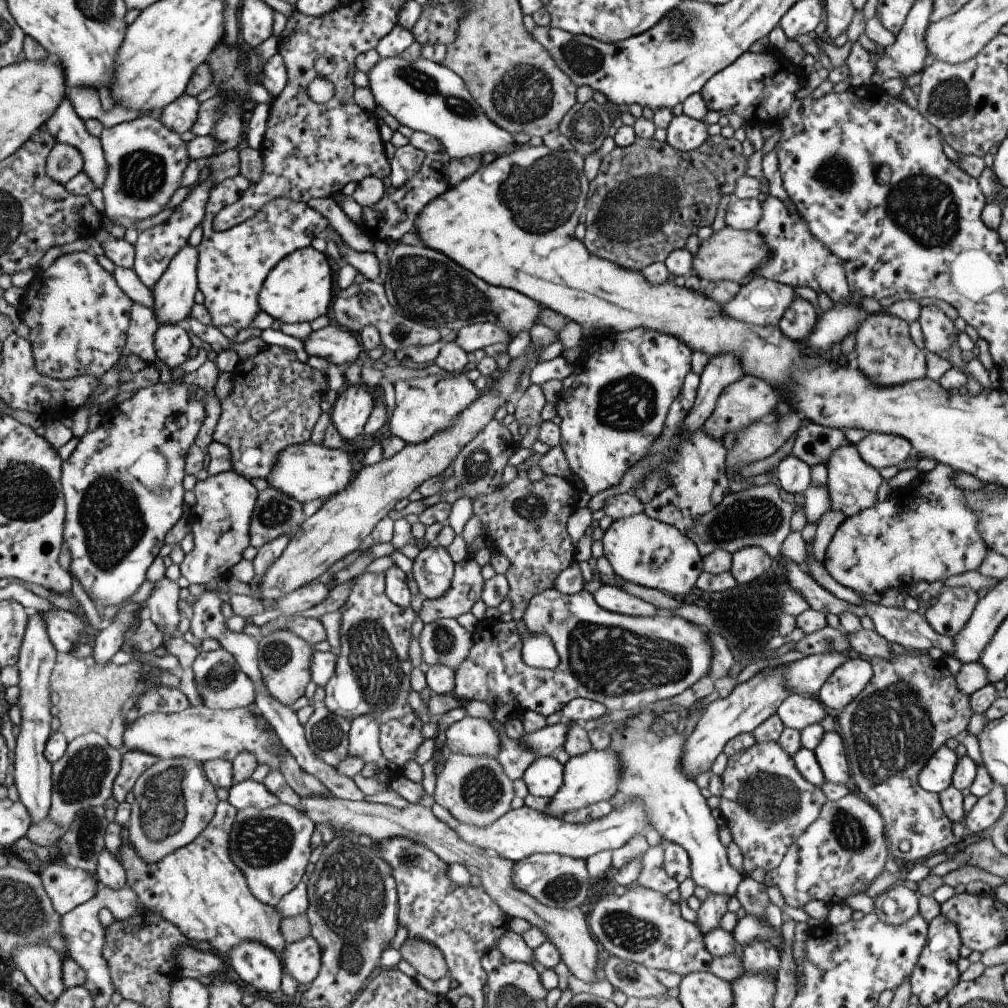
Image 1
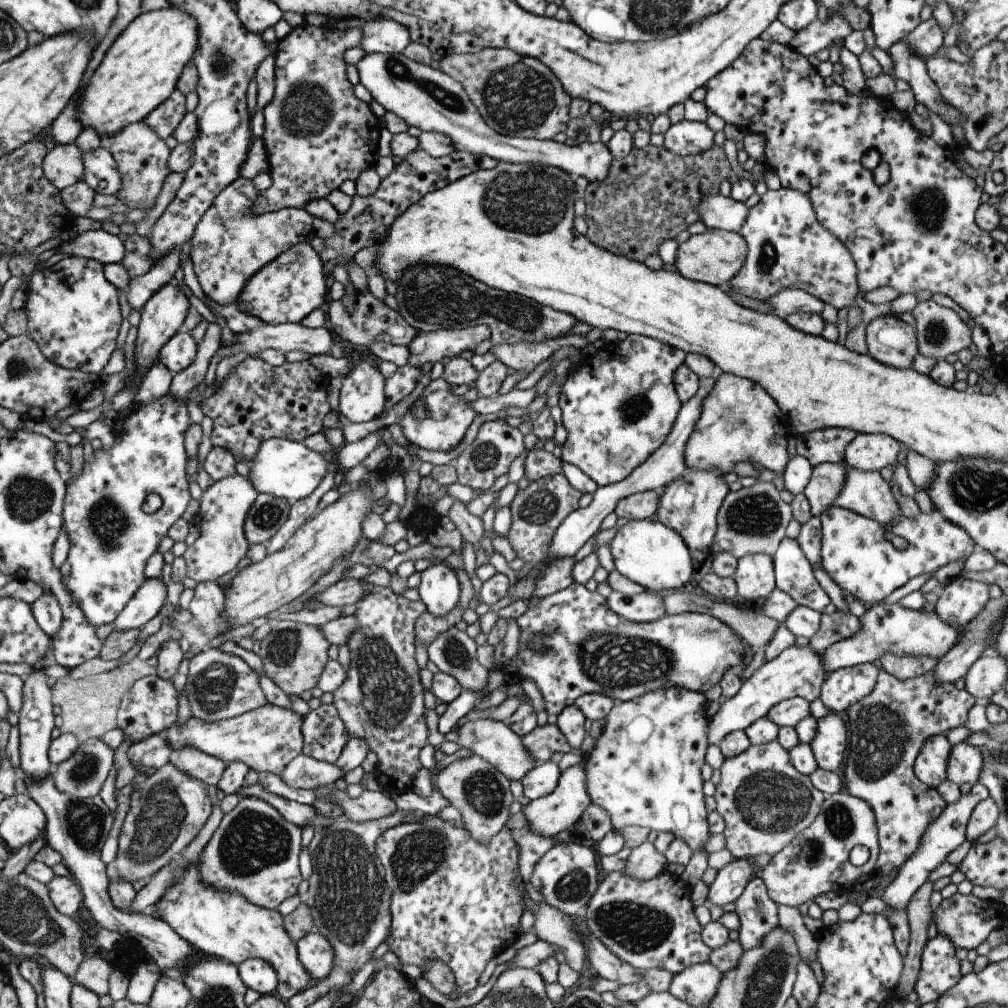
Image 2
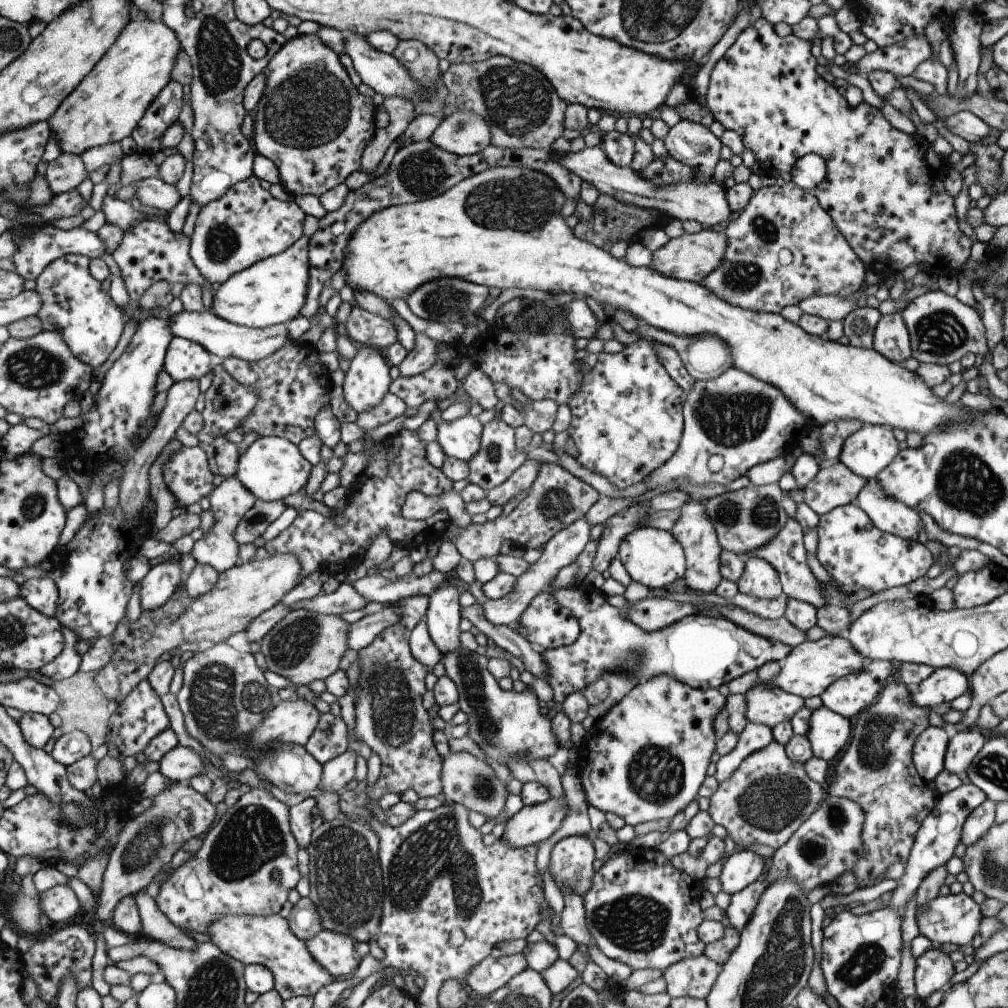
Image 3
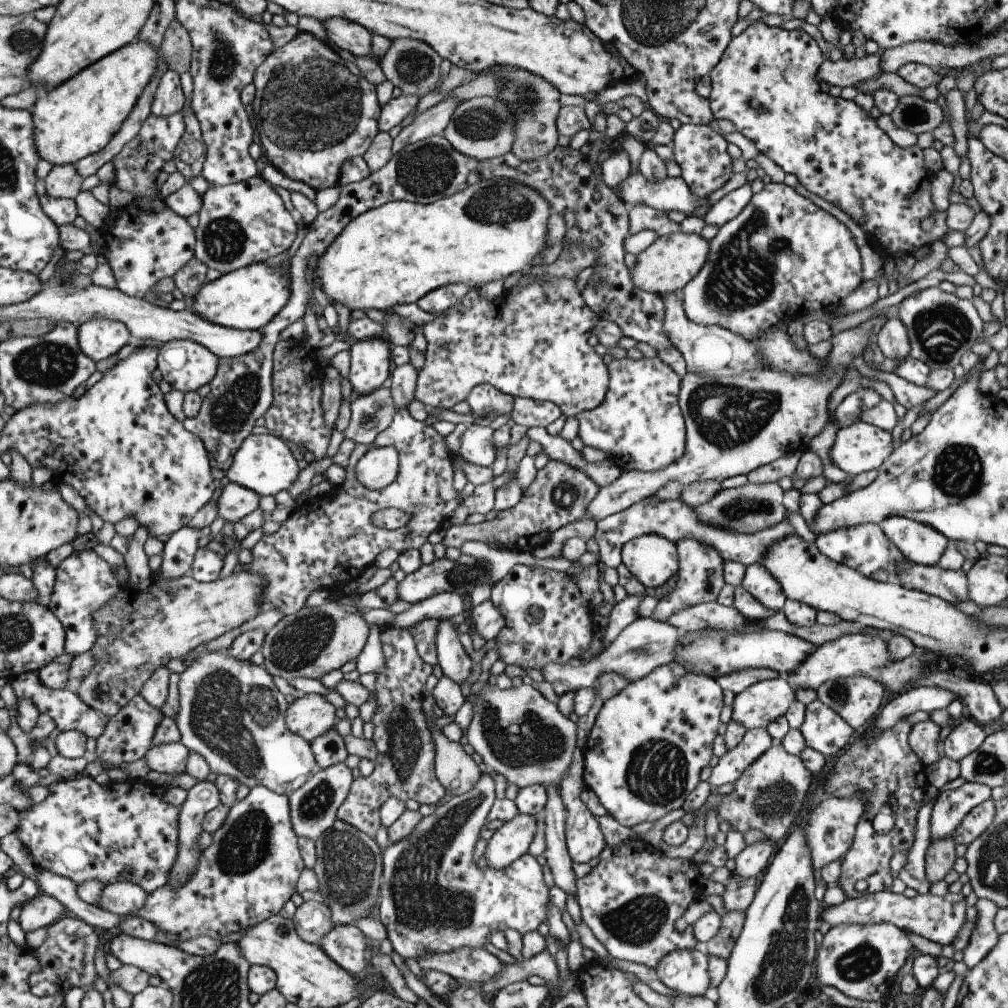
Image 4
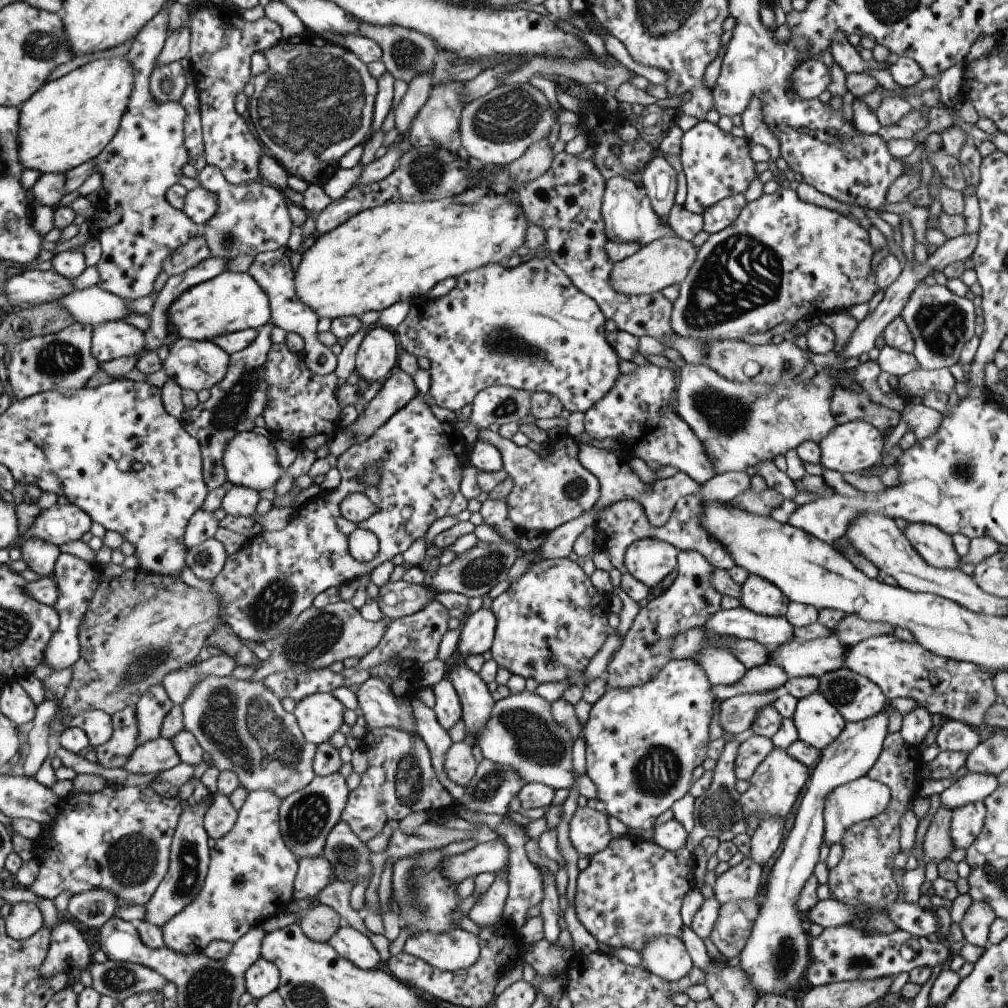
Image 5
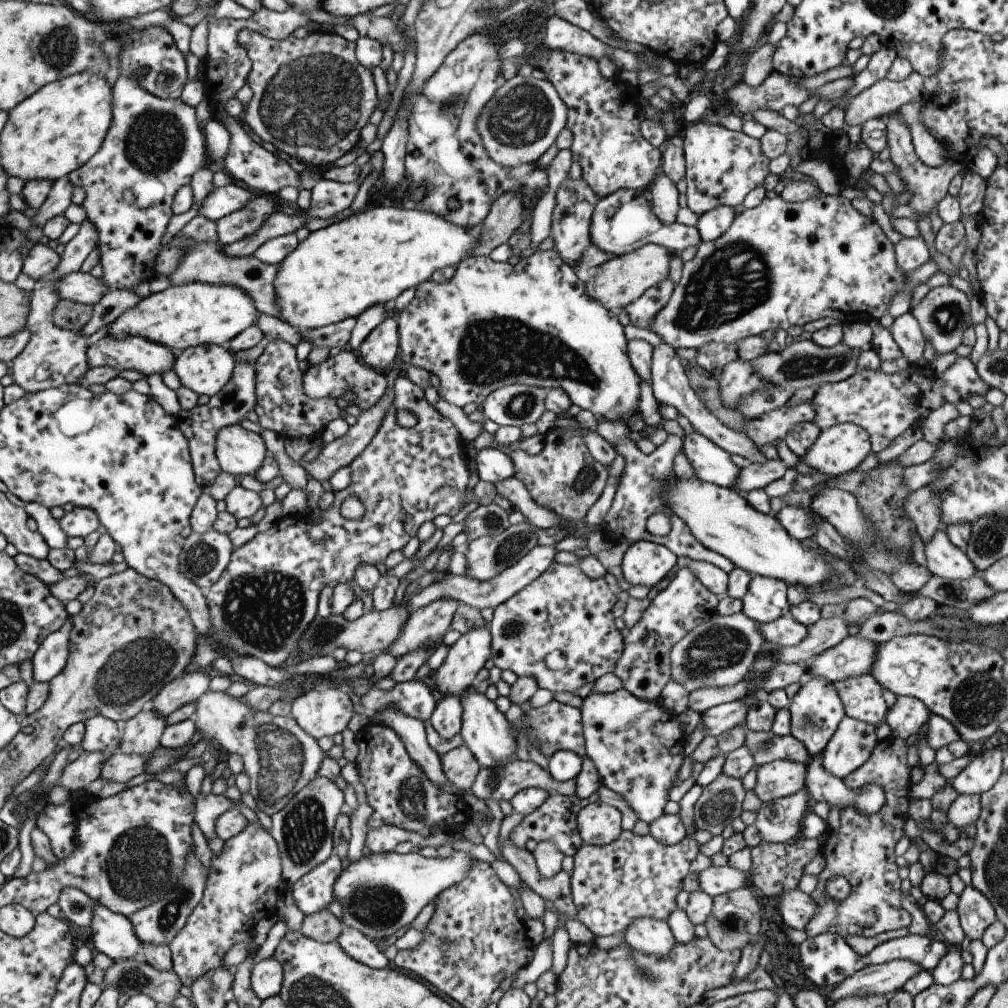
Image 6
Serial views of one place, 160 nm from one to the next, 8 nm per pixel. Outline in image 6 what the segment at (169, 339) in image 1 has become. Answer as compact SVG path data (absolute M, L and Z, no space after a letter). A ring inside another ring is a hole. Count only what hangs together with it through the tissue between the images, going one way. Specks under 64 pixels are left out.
M200 345L177 352L171 371L184 388L211 397L231 378L234 360L225 345Z

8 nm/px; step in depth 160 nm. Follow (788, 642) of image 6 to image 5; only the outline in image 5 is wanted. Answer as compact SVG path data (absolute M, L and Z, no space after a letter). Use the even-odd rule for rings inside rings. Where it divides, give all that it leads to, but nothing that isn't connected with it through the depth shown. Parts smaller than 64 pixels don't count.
M745 607L719 609L704 622L703 630L729 635L737 639L749 639L775 649L793 639L793 627L783 617L755 614Z

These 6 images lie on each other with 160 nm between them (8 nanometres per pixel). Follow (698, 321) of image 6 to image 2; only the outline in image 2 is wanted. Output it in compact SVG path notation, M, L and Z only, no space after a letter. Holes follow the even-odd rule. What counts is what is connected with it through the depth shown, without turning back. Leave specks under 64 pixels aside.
M779 187L777 190L767 189L764 194L760 196L759 201L754 206L748 208L747 216L741 225L741 228L738 230L739 236L743 238L746 244L746 256L744 258L744 263L739 267L739 270L728 280L727 284L723 286L723 290L729 290L735 297L739 299L757 299L758 301L767 301L771 297L774 297L777 293L780 293L785 289L801 289L809 294L812 294L814 297L817 297L819 300L822 300L825 304L831 304L833 308L839 310L839 308L849 308L849 306L854 306L857 304L857 301L861 298L858 290L858 284L856 281L856 264L853 262L851 255L845 245L837 240L830 232L817 222L816 214L812 209L812 204L810 203L809 197L803 194L797 189L788 189Z

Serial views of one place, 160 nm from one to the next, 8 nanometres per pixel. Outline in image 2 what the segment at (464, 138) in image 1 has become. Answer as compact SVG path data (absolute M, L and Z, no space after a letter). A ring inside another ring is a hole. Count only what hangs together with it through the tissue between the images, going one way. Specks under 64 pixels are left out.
M365 53L354 67L358 72L358 82L379 106L401 117L409 127L448 136L455 151L487 155L506 163L549 165L575 178L583 177L589 183L601 182L608 175L612 158L606 150L606 144L597 141L568 146L552 139L524 139L497 134L484 124L481 115L456 80L440 70L409 60L401 53Z

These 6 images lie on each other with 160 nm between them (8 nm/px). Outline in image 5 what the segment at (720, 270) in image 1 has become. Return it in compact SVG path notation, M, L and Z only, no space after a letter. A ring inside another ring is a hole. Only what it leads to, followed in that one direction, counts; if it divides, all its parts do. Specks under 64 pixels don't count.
M665 235L639 247L631 256L614 262L608 274L609 286L619 294L631 296L646 295L663 290L669 285L677 285L685 278L695 255L696 248L689 241L675 235Z

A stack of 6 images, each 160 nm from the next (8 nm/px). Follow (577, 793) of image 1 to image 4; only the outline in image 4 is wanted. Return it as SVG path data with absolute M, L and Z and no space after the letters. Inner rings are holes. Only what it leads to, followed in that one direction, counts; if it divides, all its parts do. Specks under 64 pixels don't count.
M519 814L493 831L482 854L486 866L499 871L525 854L535 832L535 822L532 816Z

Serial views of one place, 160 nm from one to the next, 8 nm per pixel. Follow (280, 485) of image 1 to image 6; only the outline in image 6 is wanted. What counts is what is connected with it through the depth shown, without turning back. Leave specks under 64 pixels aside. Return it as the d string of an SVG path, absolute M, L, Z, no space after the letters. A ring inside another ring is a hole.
M239 425L225 426L215 434L214 454L219 469L237 479L249 475L254 477L266 451L259 434Z

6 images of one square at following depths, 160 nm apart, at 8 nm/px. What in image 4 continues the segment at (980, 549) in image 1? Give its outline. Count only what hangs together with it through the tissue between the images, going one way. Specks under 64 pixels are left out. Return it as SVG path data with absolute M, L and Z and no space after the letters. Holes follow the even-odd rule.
M873 523L841 527L817 535L814 545L822 555L834 560L835 563L844 564L866 577L873 574L875 570L885 570L892 576L896 566L905 560L899 549L885 536L880 526Z

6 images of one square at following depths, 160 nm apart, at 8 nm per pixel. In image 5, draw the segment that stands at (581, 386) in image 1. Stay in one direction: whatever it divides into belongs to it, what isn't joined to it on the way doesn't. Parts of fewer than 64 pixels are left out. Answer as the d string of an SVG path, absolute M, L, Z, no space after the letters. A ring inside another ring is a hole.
M649 364L633 374L620 374L613 388L584 412L584 432L591 439L614 438L622 447L629 446L632 456L643 460L651 470L673 466L702 485L716 472L700 440L671 407L672 390L673 372L665 368Z

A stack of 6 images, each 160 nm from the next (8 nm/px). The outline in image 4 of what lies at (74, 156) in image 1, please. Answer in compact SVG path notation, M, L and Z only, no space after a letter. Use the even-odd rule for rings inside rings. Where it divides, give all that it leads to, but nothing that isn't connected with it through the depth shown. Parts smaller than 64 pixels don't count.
M53 165L44 179L47 194L54 199L73 200L79 194L82 178L73 165Z

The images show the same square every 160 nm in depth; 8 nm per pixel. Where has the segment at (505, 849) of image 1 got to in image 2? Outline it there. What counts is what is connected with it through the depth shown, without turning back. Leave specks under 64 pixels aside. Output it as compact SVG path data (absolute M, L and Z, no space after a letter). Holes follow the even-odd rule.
M522 813L509 816L505 825L511 831L513 840L518 848L518 871L524 882L527 897L535 903L544 904L545 898L534 890L530 883L530 874L534 869L535 863L554 844L551 842L550 837L533 834Z

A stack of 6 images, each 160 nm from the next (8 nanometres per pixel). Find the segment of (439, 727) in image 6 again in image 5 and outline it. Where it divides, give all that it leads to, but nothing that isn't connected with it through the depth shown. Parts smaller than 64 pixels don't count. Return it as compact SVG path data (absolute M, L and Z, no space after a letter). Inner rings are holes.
M443 677L432 686L434 694L433 712L439 726L448 730L460 719L460 702L449 680Z

